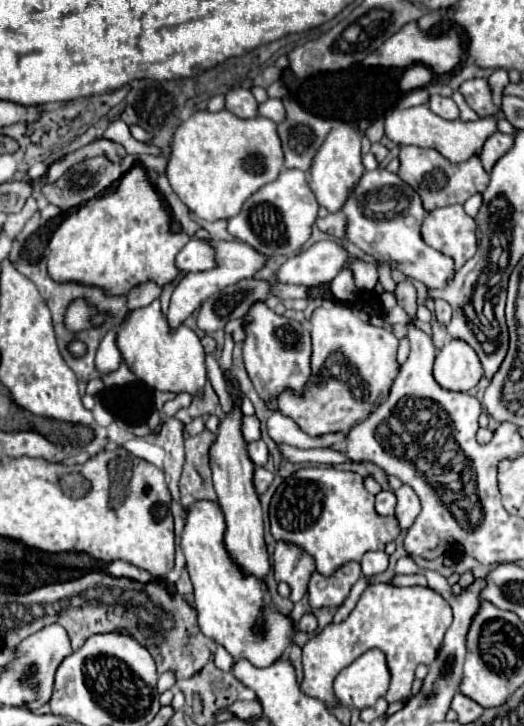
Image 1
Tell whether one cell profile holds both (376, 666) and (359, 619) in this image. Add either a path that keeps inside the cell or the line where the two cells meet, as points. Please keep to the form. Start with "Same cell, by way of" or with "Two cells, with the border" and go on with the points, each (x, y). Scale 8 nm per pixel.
Two cells, with the border (338, 676), (346, 666), (350, 666), (362, 654), (373, 649), (381, 650), (386, 657), (386, 664), (390, 671), (390, 685), (386, 697)

